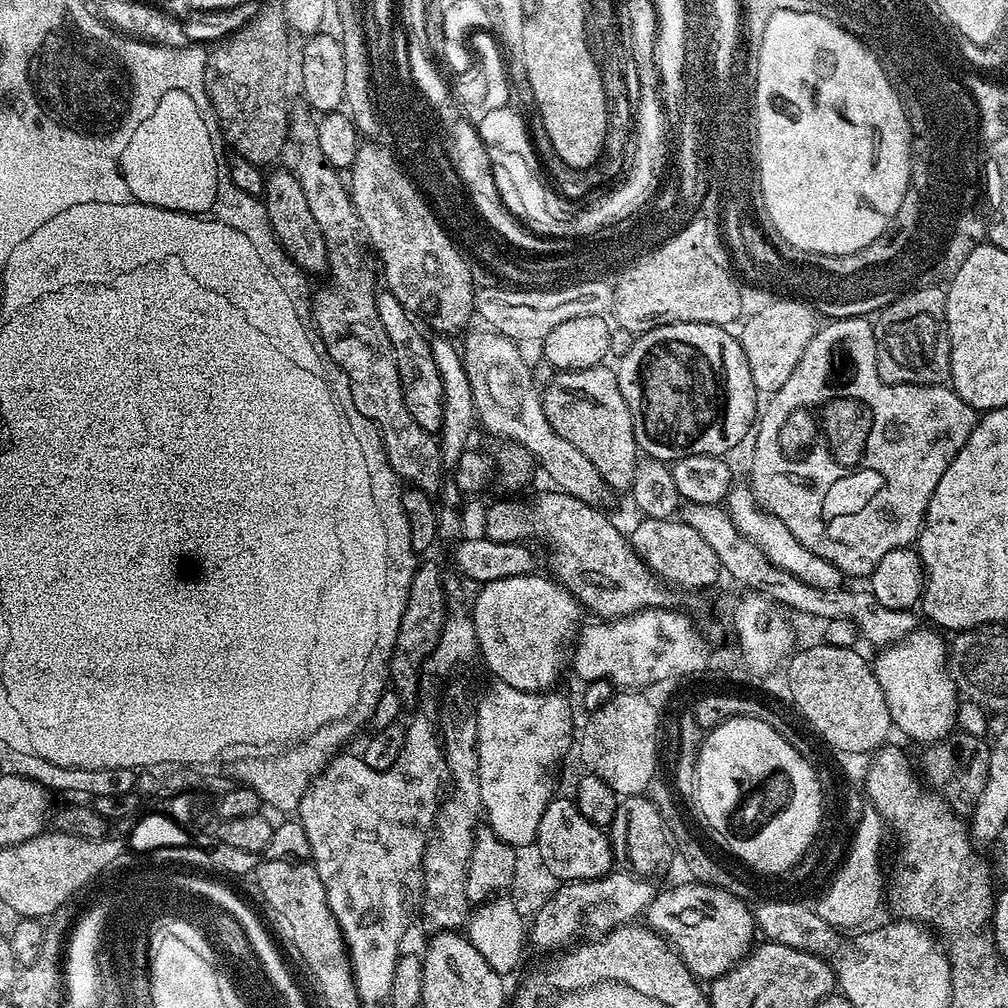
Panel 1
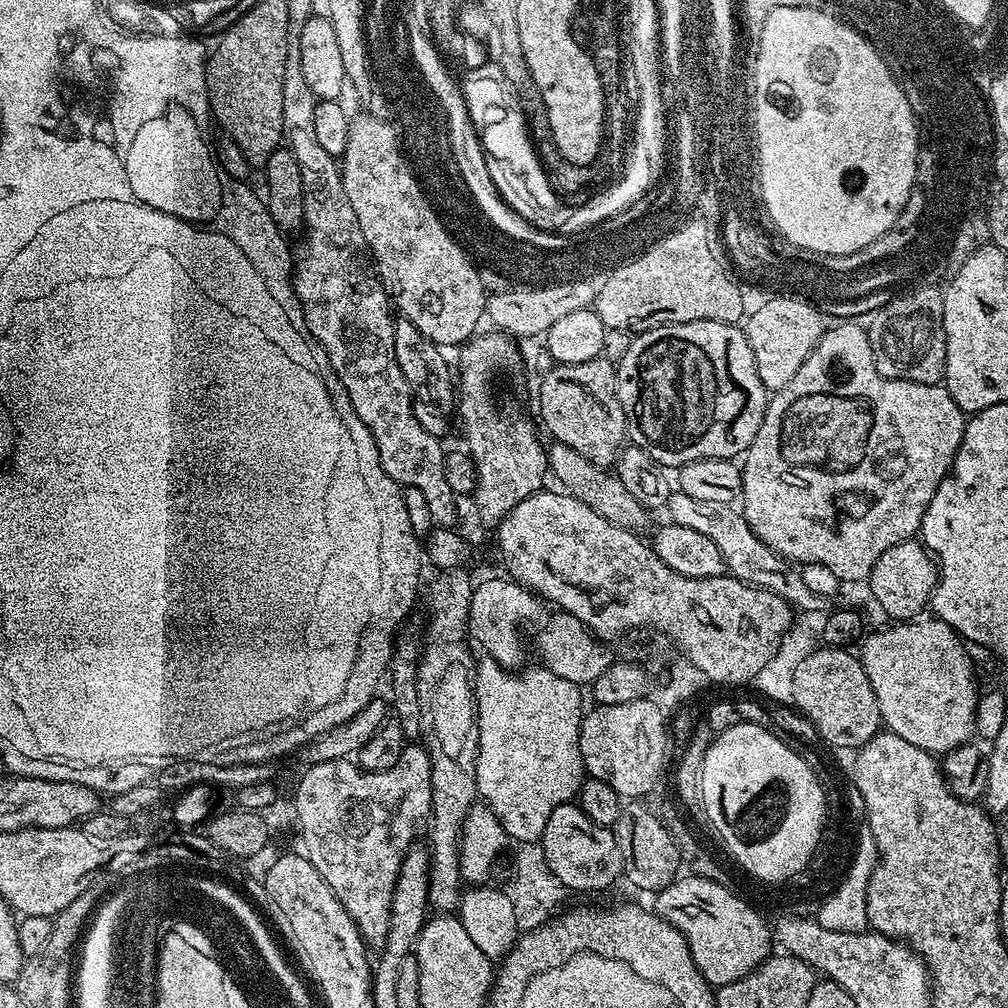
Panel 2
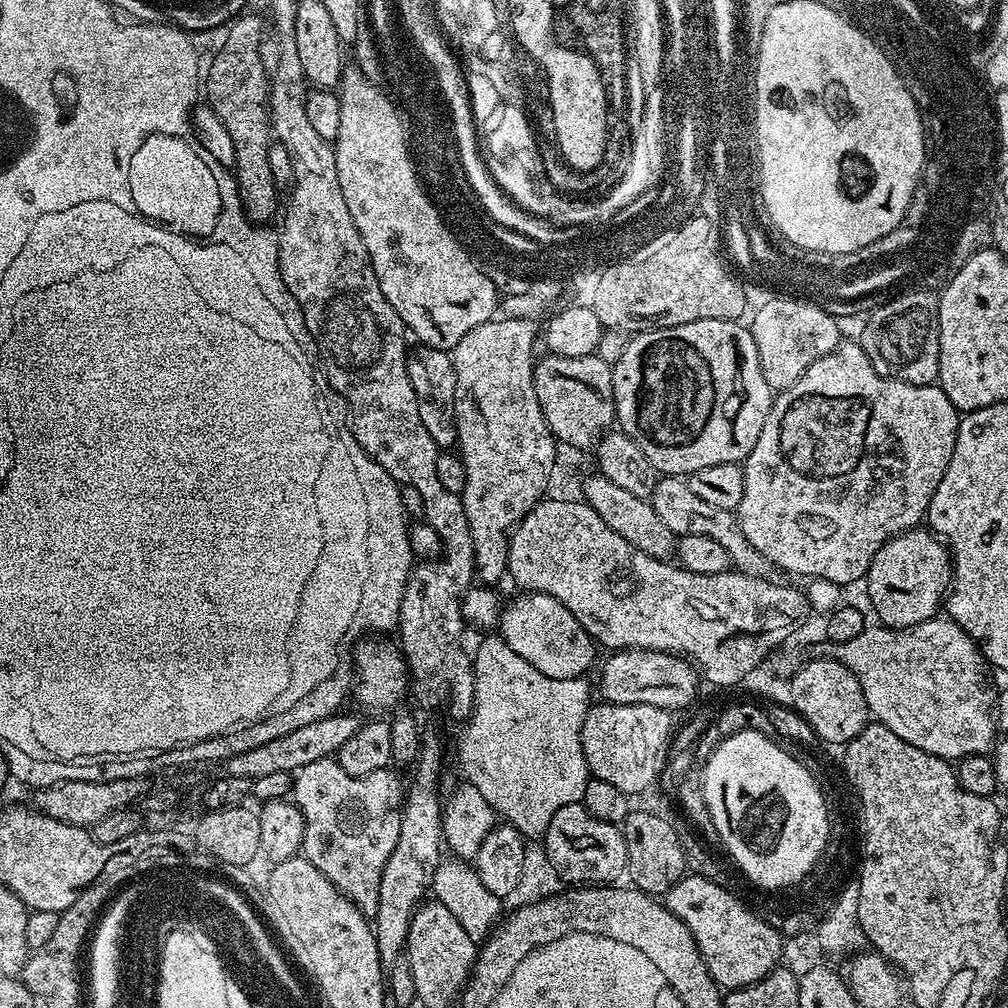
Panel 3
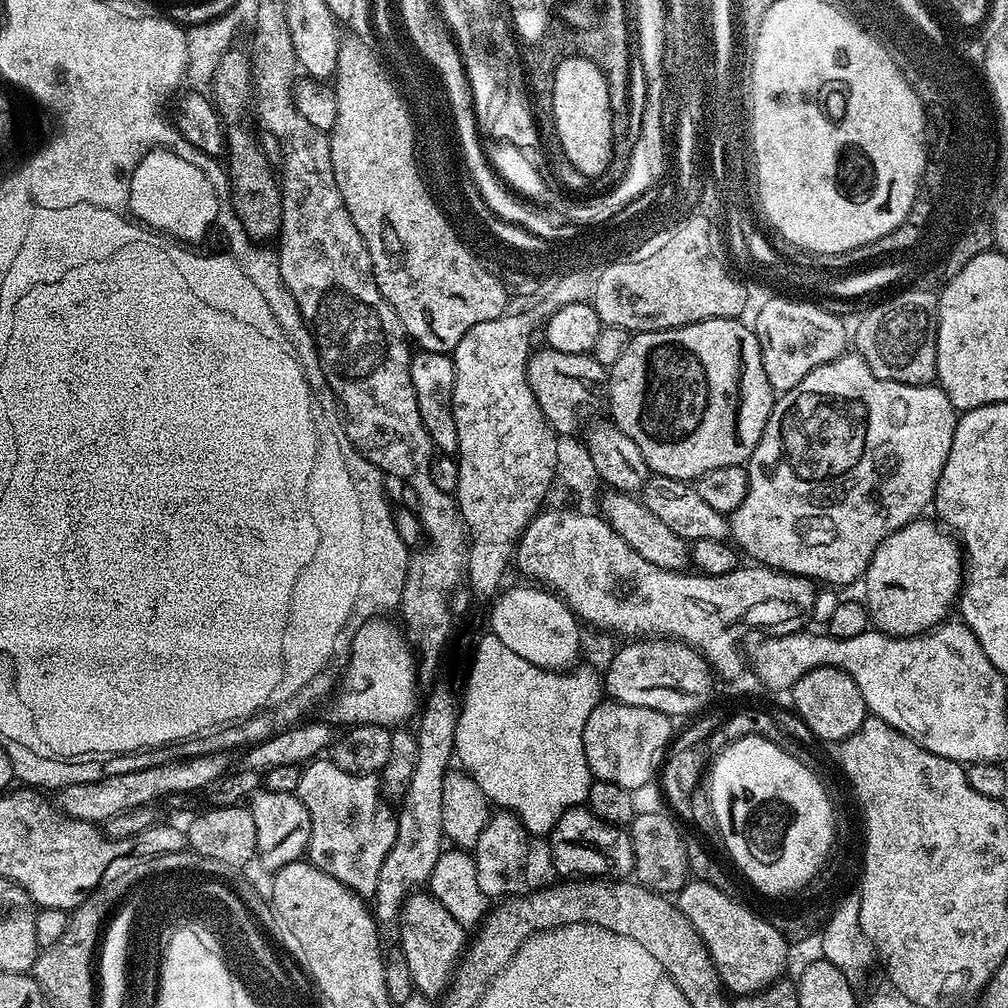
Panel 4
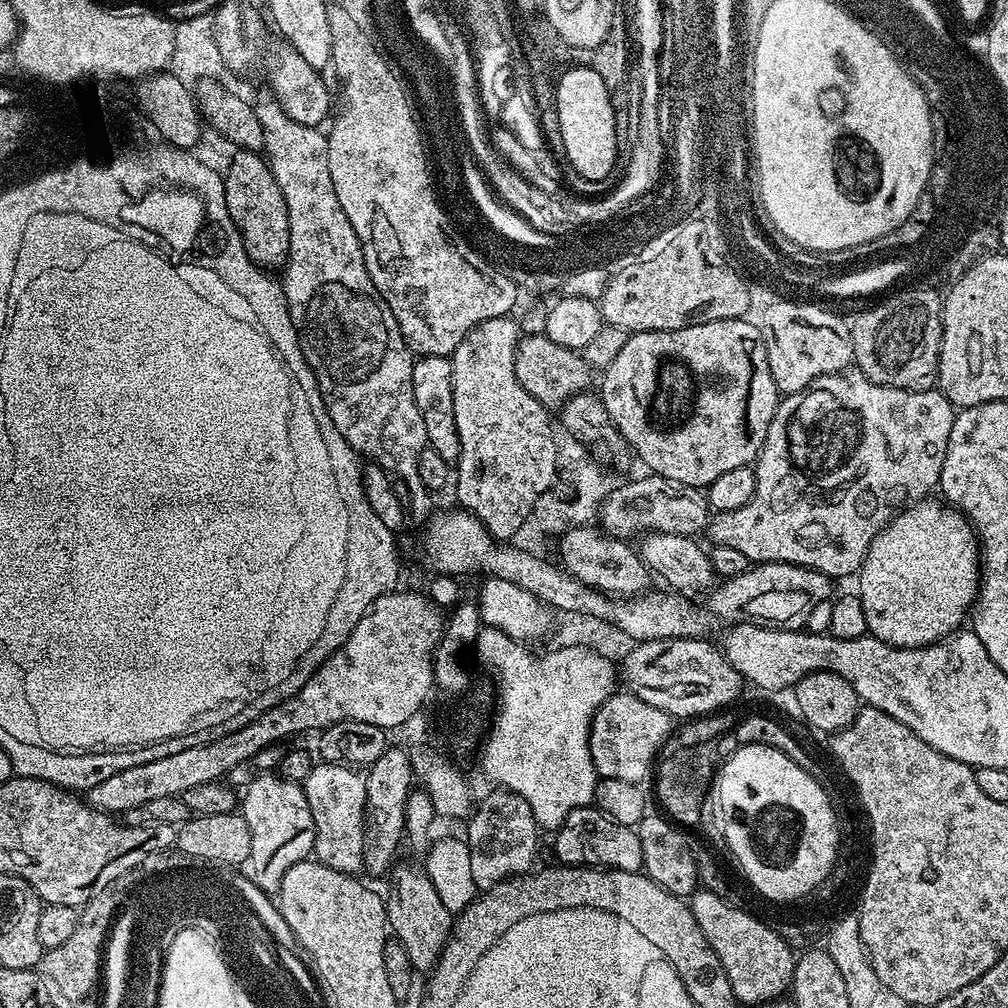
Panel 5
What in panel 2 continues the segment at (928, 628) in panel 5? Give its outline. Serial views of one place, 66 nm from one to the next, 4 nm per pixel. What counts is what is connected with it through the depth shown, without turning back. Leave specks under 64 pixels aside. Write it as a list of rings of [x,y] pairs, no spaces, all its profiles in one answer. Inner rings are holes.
[[[913,538],[902,542],[898,546],[890,546],[890,550],[886,550],[886,554],[882,554],[882,558],[878,558],[878,562],[874,562],[874,570],[868,575],[867,587],[872,587],[872,596],[876,599],[876,604],[891,619],[896,622],[908,622],[913,618],[919,617],[923,608],[929,607],[932,599],[932,592],[936,589],[938,579],[938,564],[931,552],[924,547],[919,539]]]

